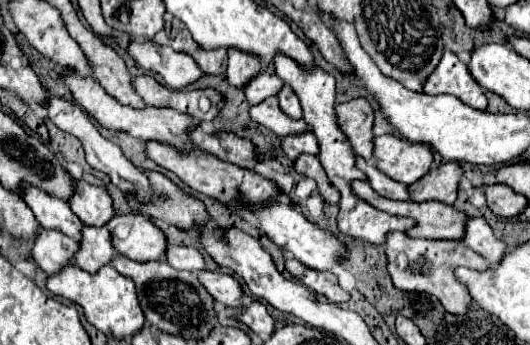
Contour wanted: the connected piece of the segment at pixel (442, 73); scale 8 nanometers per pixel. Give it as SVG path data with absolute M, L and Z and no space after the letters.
M445 50L437 68L425 80L423 90L429 94L453 94L471 108L485 110L487 98L477 80L471 76L467 64L463 64L453 52Z

